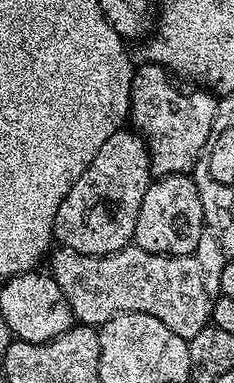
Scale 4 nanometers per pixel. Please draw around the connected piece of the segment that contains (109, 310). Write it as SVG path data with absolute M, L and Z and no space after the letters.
M136 245L114 255L80 255L63 246L56 250L52 252L53 280L68 297L74 320L82 324L100 325L122 311L134 311L159 317L167 329L188 340L210 326L211 298L203 287L203 270L193 255L156 255Z

